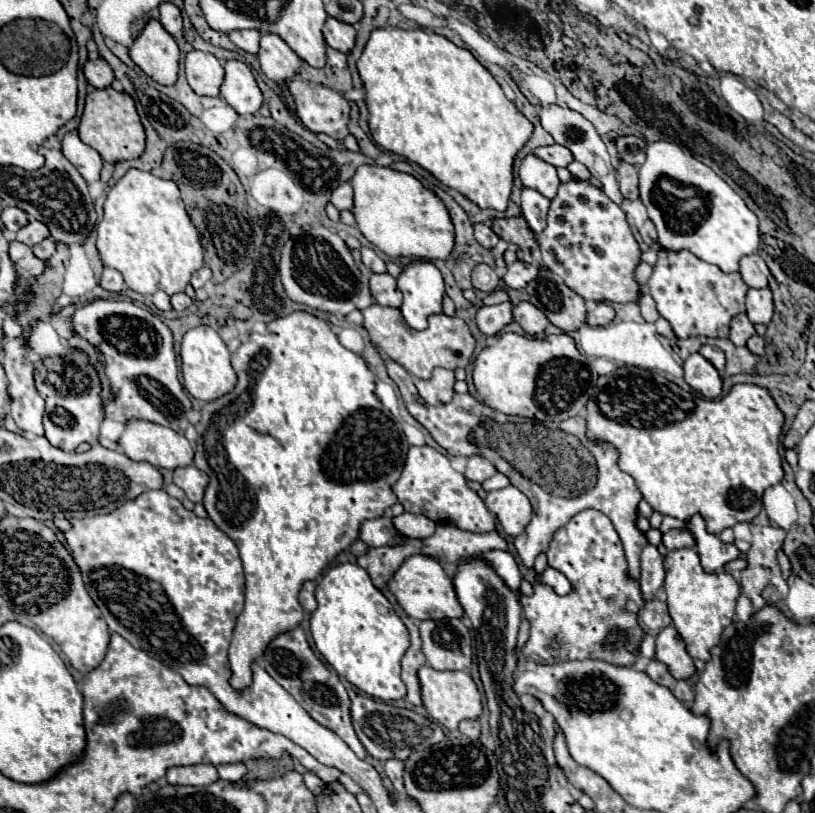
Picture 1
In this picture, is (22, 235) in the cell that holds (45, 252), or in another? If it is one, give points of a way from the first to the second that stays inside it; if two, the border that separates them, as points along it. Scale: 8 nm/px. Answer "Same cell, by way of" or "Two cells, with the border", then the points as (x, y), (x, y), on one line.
Two cells, with the border (32, 247), (35, 247), (37, 244), (39, 244), (39, 242), (42, 242), (43, 240), (46, 240), (50, 237)

